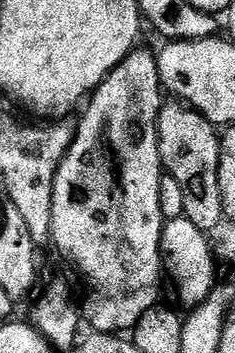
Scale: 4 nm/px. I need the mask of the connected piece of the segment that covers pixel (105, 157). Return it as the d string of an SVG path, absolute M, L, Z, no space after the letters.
M137 46L132 49L131 54L112 71L112 75L106 77L100 87L92 93L83 109L84 121L76 128L76 137L72 140L72 146L64 155L64 161L56 171L54 182L54 202L52 203L52 239L51 243L56 244L60 252L65 252L70 259L76 263L78 271L84 275L88 283L88 297L82 303L82 316L93 333L124 334L136 327L137 322L151 308L157 307L160 296L160 279L163 281L166 276L163 259L160 255L160 243L164 233L165 218L162 212L160 201L160 182L162 179L162 165L160 162L160 151L158 150L158 118L160 109L166 103L166 92L160 82L160 61L155 51Z

